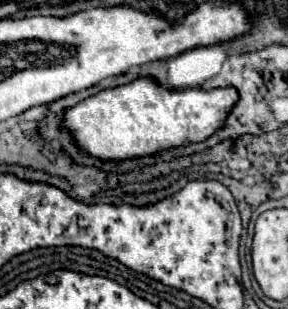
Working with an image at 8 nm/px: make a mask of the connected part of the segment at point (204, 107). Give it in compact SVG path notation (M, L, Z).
M137 78L125 86L101 90L99 94L79 102L65 114L67 128L75 134L77 144L101 160L125 160L149 156L171 146L205 142L237 102L235 88L215 90L167 90L151 78Z

